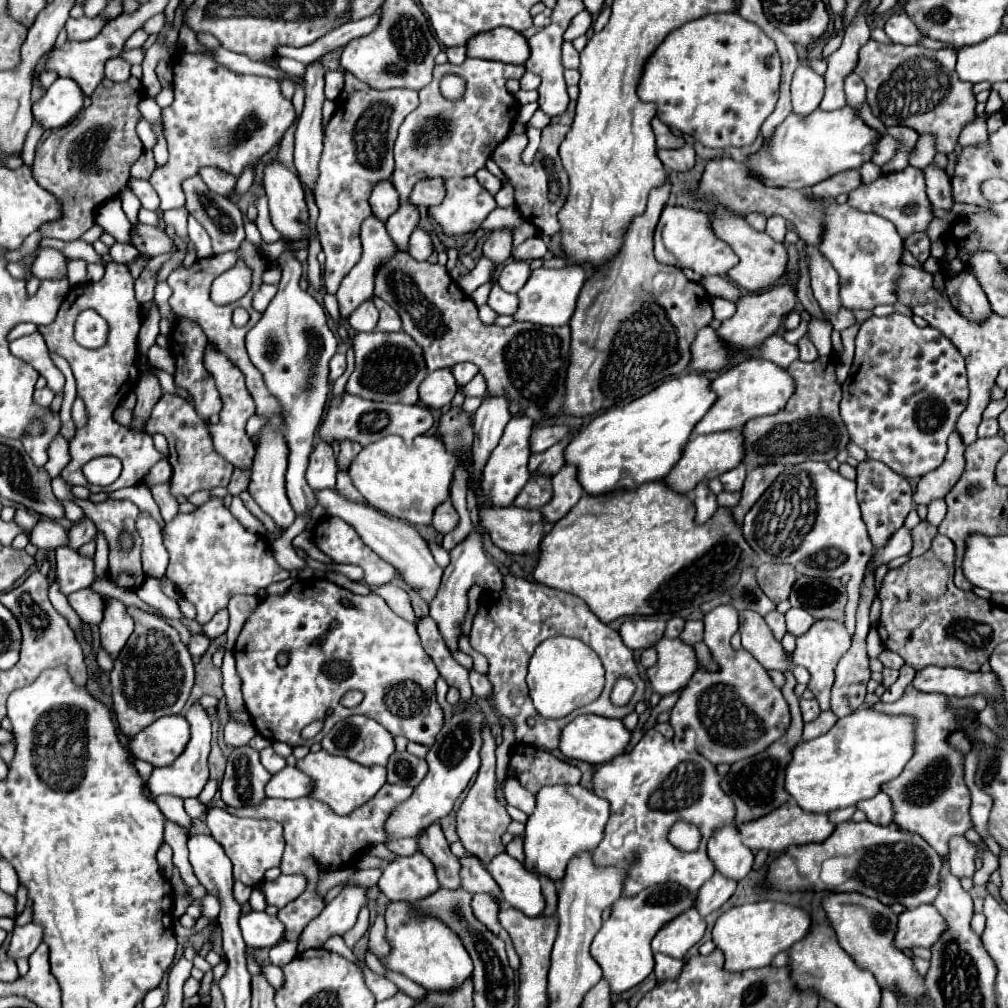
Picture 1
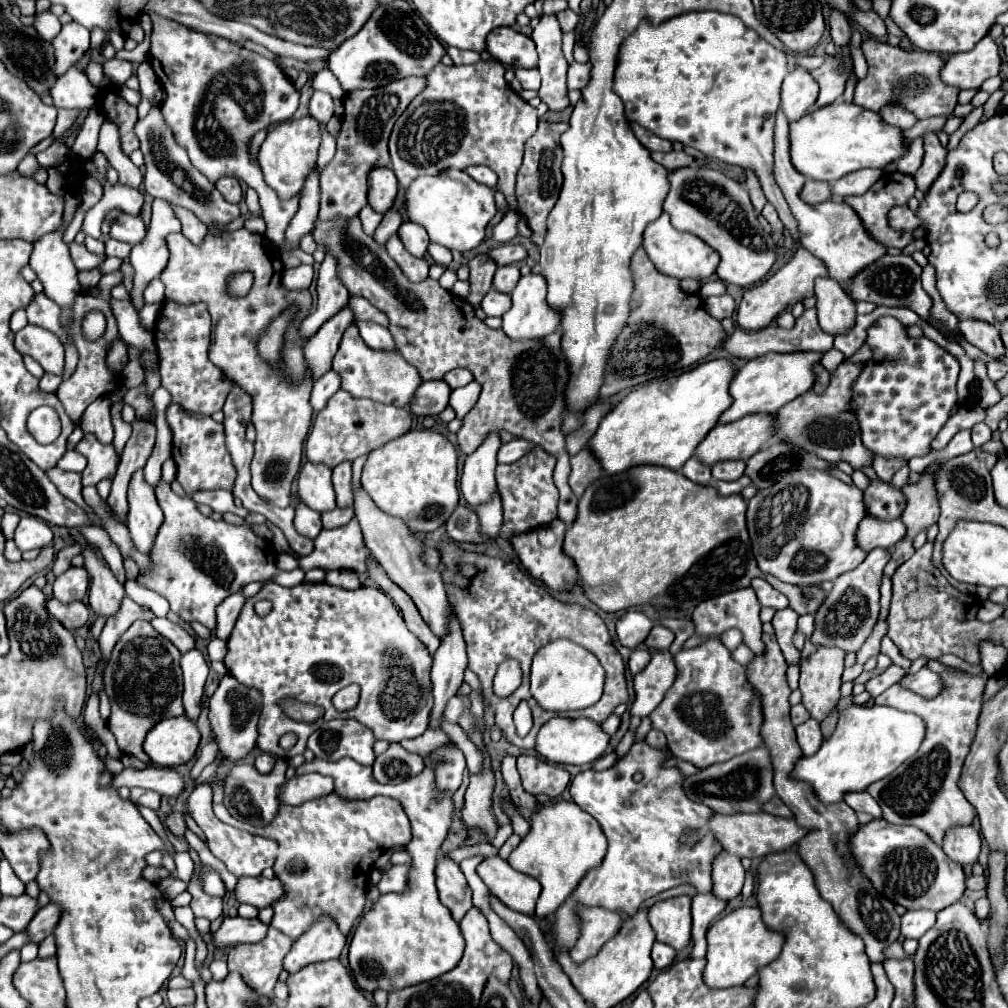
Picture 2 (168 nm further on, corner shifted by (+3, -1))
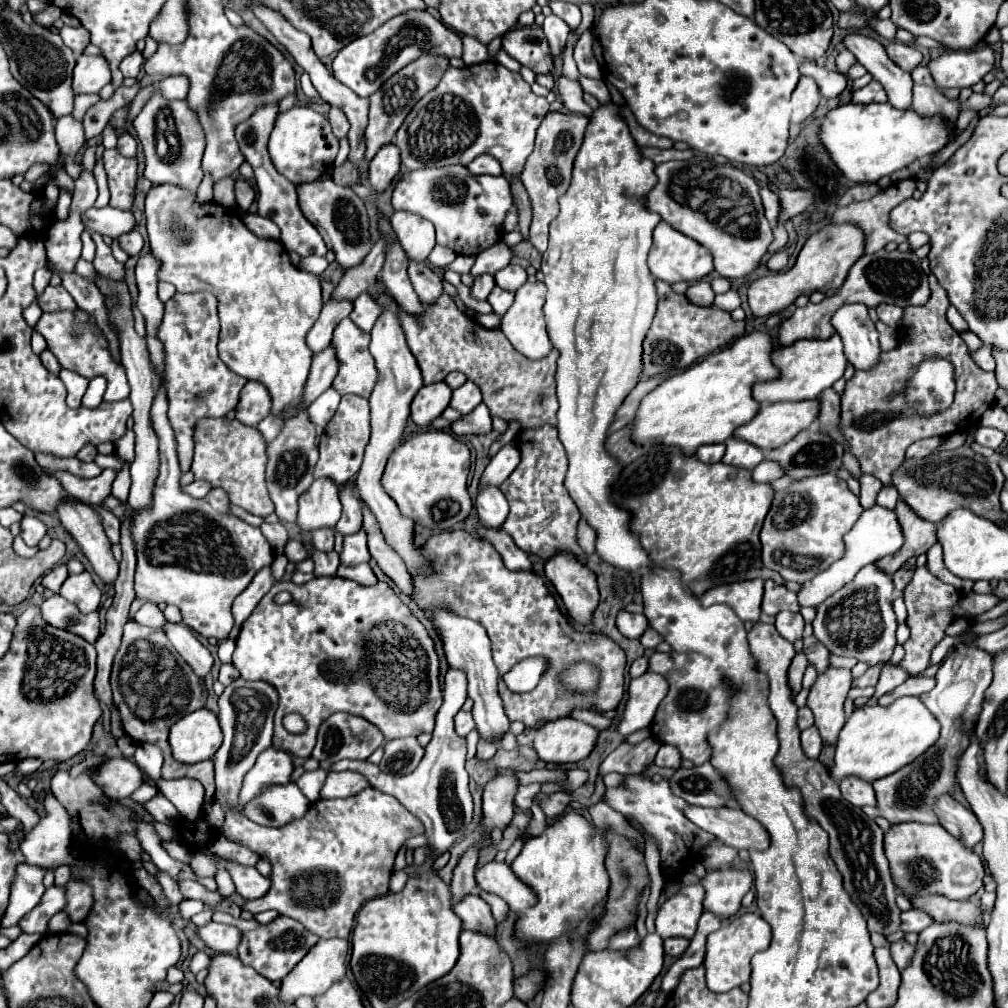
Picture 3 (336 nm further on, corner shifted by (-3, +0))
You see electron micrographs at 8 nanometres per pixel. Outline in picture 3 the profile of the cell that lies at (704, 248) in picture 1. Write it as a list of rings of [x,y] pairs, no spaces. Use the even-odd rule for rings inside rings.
[[[660,222],[654,228],[654,244],[650,248],[650,256],[648,256],[648,266],[650,272],[668,284],[674,282],[696,282],[704,276],[708,276],[714,270],[714,262],[710,252],[706,252],[706,248],[702,248],[698,242],[690,240],[688,236],[682,236],[682,232],[670,228],[666,222]]]

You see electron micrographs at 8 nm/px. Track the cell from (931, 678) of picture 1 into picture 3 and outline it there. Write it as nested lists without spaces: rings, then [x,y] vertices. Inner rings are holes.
[[[910,676],[904,684],[900,684],[892,692],[884,694],[882,698],[878,698],[878,704],[888,706],[888,704],[892,704],[894,700],[898,700],[902,696],[920,696],[924,692],[930,692],[934,686],[936,686],[934,678],[916,678],[916,676]]]

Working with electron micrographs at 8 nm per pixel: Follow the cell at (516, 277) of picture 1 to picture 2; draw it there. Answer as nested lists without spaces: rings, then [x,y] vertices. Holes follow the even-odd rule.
[[[504,265],[496,269],[494,275],[494,289],[500,293],[512,293],[512,289],[516,287],[520,279],[520,269],[518,265]]]

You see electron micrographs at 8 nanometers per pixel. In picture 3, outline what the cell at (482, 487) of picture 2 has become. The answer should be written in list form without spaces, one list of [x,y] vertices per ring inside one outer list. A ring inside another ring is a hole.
[[[484,488],[476,498],[476,510],[480,524],[486,524],[486,528],[502,528],[508,516],[508,504],[500,488]]]

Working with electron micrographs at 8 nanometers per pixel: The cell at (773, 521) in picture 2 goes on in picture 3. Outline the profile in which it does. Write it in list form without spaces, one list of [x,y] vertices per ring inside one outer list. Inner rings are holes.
[[[832,472],[790,484],[784,492],[776,492],[774,504],[764,520],[760,532],[762,566],[776,570],[784,580],[794,580],[798,584],[814,578],[842,558],[842,536],[852,528],[862,510],[858,496],[854,496],[846,482]]]

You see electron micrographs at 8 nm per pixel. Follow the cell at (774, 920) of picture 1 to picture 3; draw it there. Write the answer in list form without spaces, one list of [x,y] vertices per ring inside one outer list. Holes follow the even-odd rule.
[[[744,914],[714,934],[708,936],[708,948],[706,948],[706,958],[704,958],[704,968],[706,968],[706,982],[712,992],[730,992],[732,988],[744,984],[750,980],[750,960],[756,952],[762,952],[768,948],[772,940],[772,930],[770,924],[764,922],[758,914]]]

